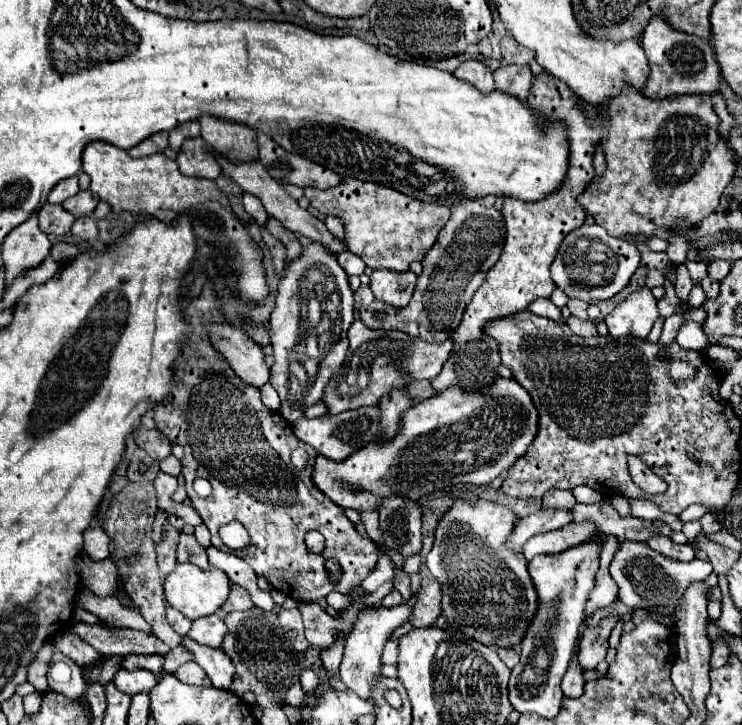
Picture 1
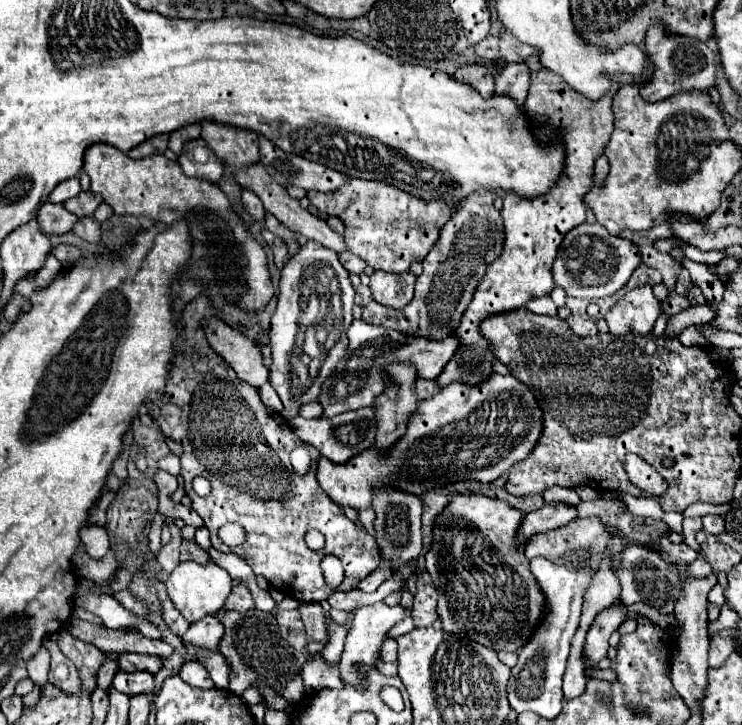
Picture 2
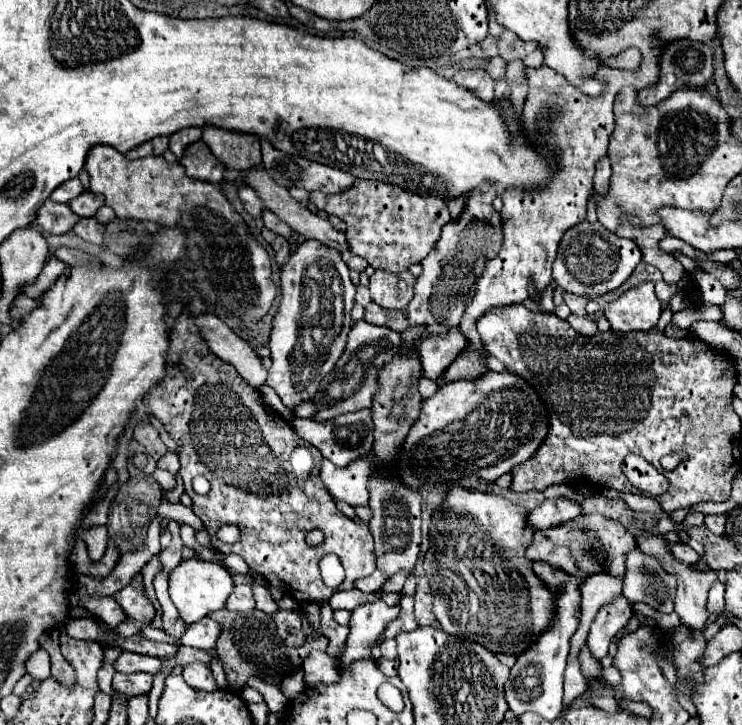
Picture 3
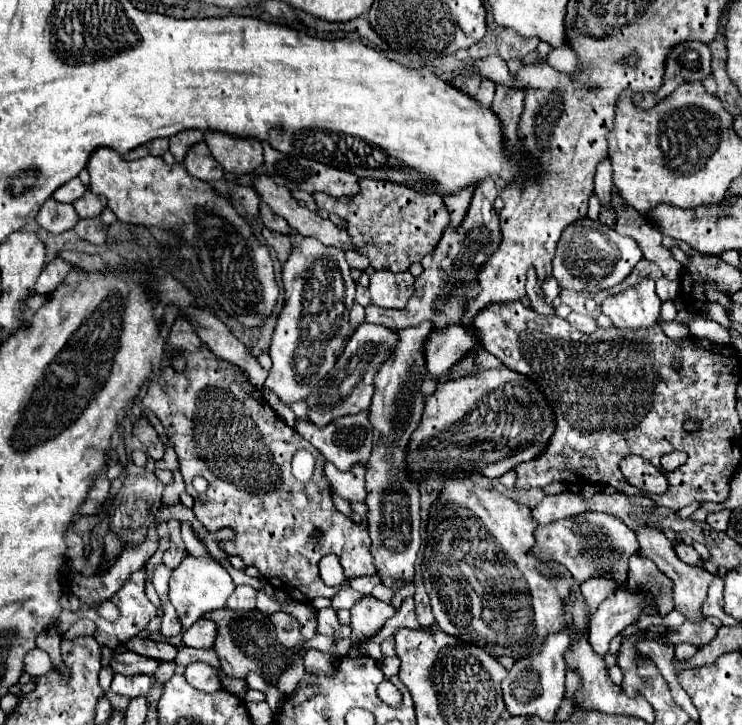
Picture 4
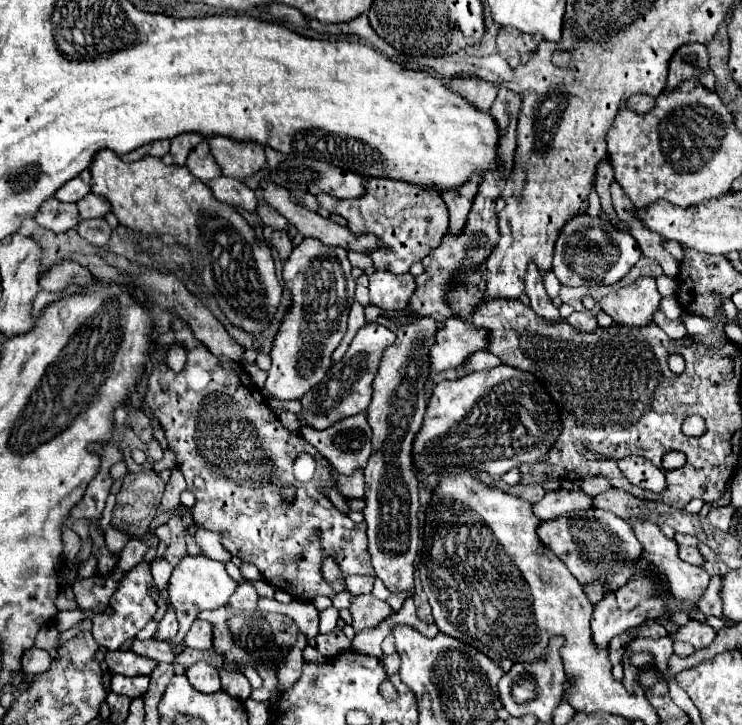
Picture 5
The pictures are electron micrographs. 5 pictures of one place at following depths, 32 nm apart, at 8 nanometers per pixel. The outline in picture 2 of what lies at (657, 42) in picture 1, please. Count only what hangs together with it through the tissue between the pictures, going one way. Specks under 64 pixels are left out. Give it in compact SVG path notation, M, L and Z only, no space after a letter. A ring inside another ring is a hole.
M654 24L646 32L646 52L654 68L646 86L640 88L640 96L648 102L664 100L678 92L708 92L716 86L716 50L712 42L702 42L698 38L680 36L666 32L666 26Z

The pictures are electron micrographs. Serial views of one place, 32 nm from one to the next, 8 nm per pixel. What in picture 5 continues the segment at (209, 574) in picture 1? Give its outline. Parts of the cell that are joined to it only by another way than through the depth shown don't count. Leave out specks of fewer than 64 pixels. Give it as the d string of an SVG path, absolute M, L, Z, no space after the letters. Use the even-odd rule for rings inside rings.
M184 556L180 560L180 564L174 568L174 572L170 576L170 584L168 584L170 604L174 606L178 624L180 624L180 632L171 642L176 644L183 642L186 630L192 626L192 622L198 618L198 614L204 610L216 610L216 608L226 606L228 598L232 596L234 590L236 590L236 582L226 572L222 562L210 560L206 556Z

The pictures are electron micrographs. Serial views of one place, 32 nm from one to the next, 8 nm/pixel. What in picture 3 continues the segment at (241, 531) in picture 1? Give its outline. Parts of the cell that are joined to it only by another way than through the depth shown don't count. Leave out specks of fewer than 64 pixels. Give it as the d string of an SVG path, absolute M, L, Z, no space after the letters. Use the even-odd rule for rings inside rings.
M224 525L218 532L218 539L228 544L234 544L241 536L241 532L236 525Z

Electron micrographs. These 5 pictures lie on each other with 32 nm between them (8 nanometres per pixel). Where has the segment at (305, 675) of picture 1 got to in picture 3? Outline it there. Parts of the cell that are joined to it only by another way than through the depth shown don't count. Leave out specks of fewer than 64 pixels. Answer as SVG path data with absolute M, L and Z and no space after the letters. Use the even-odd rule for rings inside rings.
M312 652L310 658L304 660L302 668L304 668L306 688L338 684L338 678L340 678L338 662L334 662L332 658L328 658L324 652L322 652L322 658L318 658L318 652Z

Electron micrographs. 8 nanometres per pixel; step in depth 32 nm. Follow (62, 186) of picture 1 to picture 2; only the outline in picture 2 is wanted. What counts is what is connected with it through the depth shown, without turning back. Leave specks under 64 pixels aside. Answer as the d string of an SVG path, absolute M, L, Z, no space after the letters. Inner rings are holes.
M74 176L74 178L68 178L66 182L60 182L54 190L52 190L52 194L50 194L50 202L66 202L68 198L72 198L72 196L76 196L80 192L80 184L78 184L78 178Z

